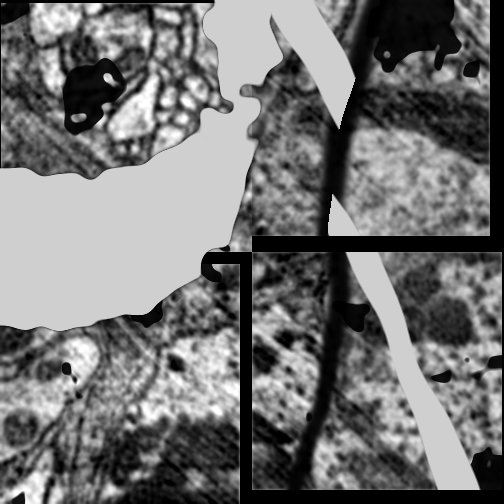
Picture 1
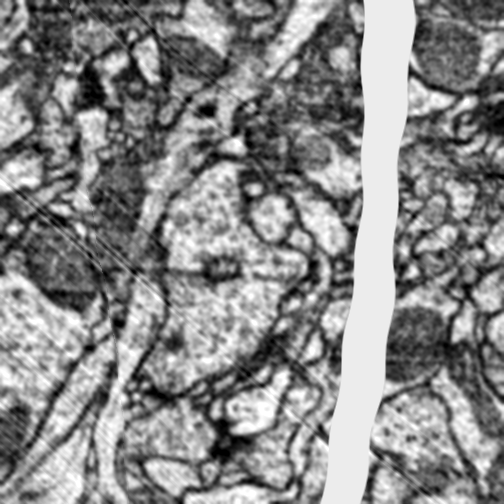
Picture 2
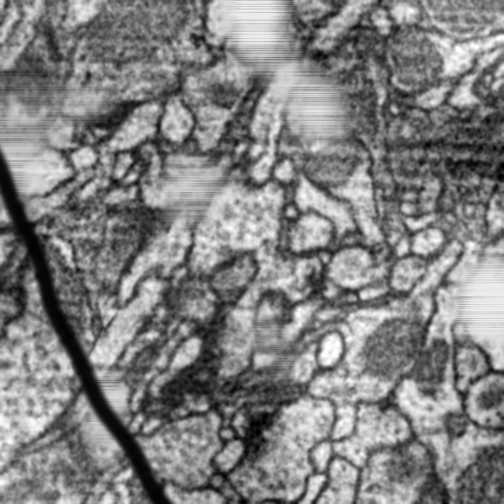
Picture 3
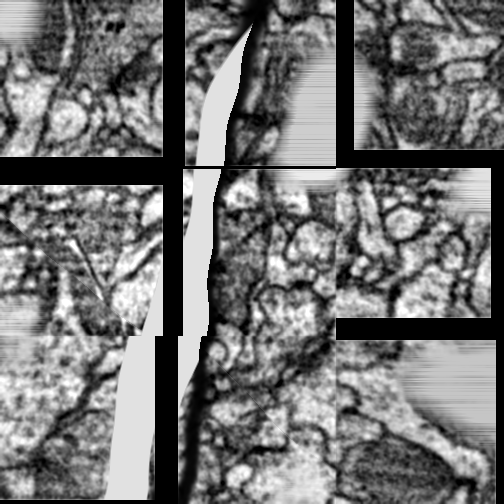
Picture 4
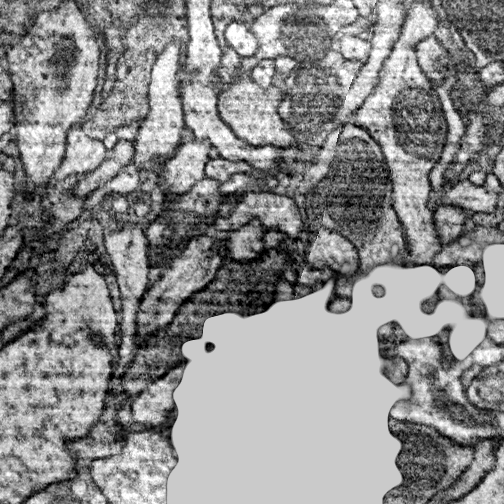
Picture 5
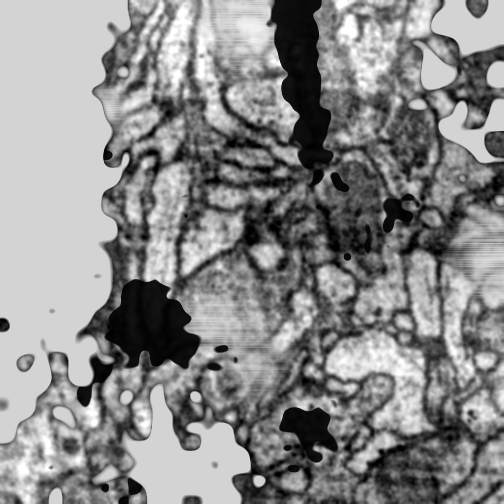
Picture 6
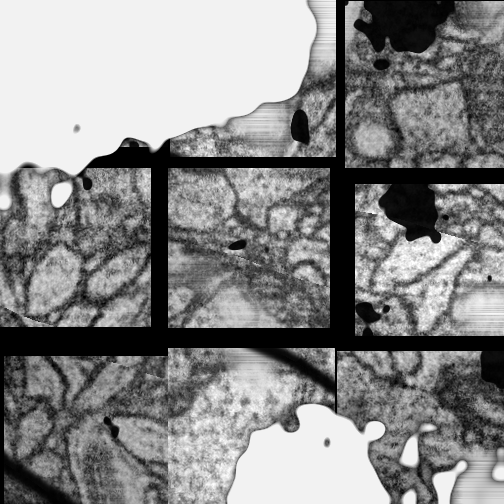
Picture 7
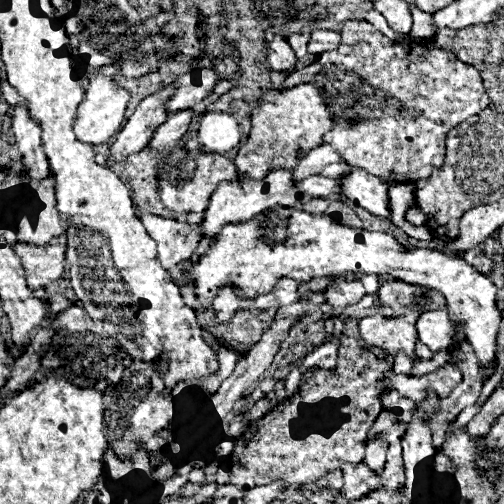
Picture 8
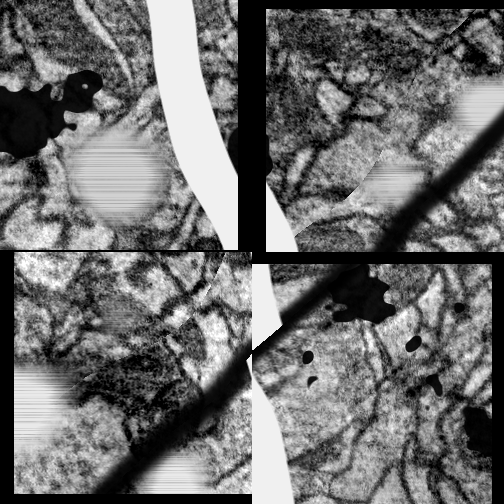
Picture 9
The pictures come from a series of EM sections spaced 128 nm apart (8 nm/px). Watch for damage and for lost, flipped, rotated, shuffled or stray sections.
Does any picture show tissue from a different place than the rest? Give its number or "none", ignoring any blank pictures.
1

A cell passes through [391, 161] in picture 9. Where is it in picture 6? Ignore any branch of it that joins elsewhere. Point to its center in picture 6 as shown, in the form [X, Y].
[272, 104]

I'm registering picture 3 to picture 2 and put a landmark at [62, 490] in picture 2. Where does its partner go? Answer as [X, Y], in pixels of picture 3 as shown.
[90, 454]

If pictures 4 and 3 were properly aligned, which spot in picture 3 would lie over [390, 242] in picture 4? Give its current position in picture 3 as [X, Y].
[419, 259]

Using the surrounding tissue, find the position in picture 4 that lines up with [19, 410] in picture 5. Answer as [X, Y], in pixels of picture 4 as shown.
[20, 395]

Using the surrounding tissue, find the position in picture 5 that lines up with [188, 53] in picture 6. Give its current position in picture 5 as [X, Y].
[184, 71]

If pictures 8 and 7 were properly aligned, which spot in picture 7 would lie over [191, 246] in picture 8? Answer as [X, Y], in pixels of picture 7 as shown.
[384, 279]

